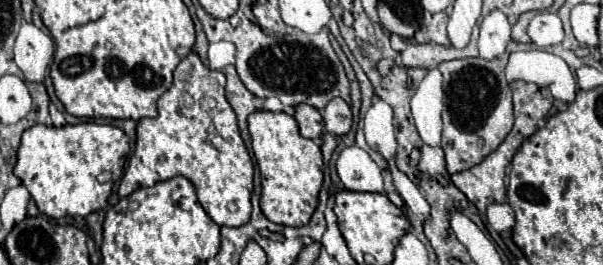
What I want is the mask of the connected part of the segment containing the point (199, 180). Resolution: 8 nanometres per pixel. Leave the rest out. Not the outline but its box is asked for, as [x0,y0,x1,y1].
[119,51,253,227]

